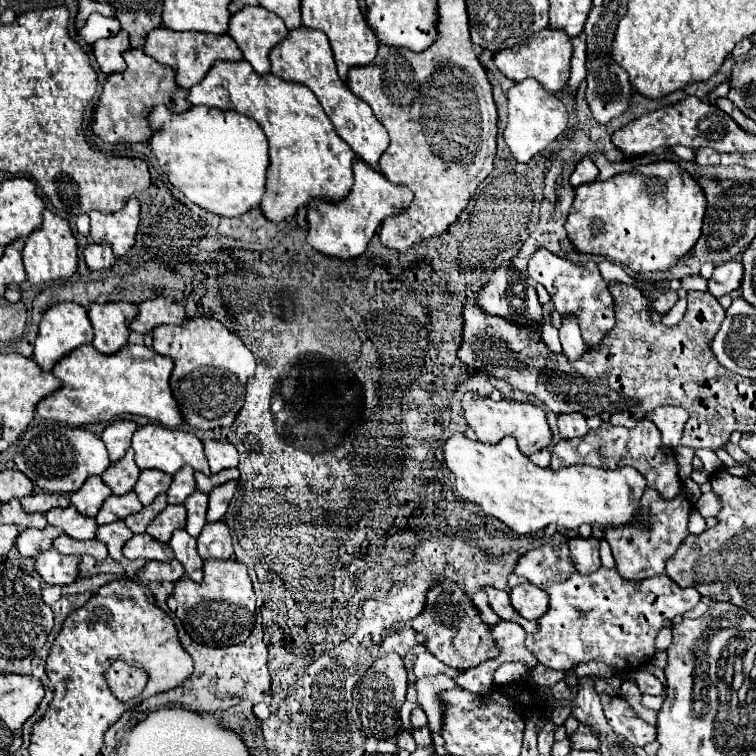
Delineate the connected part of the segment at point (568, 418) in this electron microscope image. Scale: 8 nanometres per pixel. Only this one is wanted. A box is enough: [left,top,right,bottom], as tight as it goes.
[558,413,588,439]

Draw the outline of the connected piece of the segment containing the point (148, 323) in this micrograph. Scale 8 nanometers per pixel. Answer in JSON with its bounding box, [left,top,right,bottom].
[130,297,186,335]

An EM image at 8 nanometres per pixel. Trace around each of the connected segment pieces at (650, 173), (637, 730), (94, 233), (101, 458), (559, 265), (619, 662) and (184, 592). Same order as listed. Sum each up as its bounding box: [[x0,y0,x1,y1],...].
[[566,161,704,273],[600,693,656,747],[90,197,140,257],[16,421,110,493],[528,249,614,349],[514,543,702,673],[168,561,256,645]]

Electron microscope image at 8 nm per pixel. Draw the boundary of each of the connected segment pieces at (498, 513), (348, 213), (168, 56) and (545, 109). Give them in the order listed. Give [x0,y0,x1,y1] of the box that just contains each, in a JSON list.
[[444,435,648,535],[306,161,412,261],[144,27,244,89],[504,79,568,163]]

